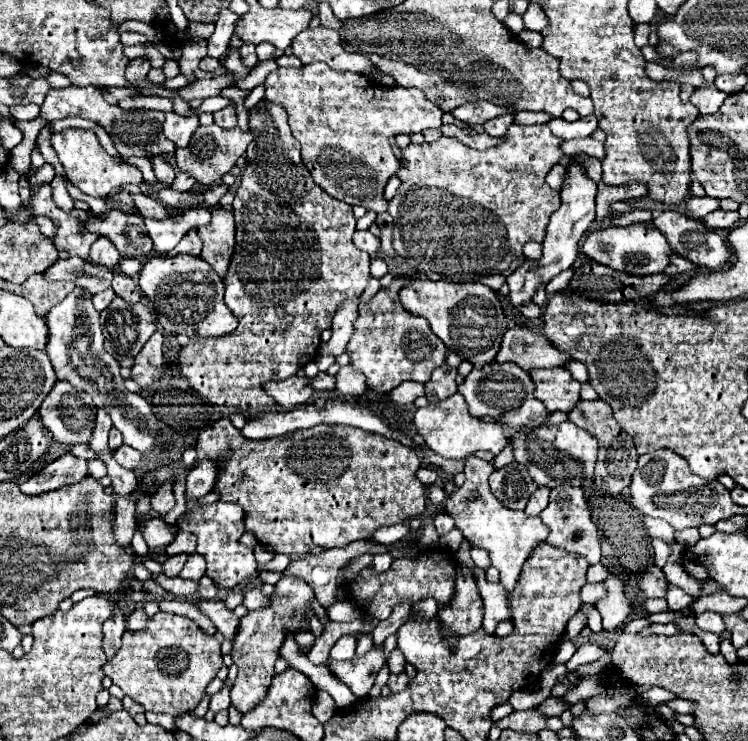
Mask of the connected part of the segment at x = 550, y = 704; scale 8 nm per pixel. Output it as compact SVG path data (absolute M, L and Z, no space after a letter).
M548 698L548 700L544 700L542 704L534 706L534 710L536 710L536 712L542 712L544 716L560 716L562 710L566 710L566 704L560 702L560 700L562 700L562 698Z

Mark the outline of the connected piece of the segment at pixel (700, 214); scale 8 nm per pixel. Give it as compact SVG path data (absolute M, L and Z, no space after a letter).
M692 196L692 198L686 202L686 208L688 208L688 216L692 216L692 218L696 218L696 220L702 220L708 212L712 212L712 210L718 208L718 202L712 200L712 198L708 198L708 196L704 196L704 198Z

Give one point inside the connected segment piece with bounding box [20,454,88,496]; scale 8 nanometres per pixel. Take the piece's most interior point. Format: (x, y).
(65, 470)

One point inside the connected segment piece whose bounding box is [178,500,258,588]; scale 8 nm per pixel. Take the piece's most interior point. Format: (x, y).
(218, 526)

